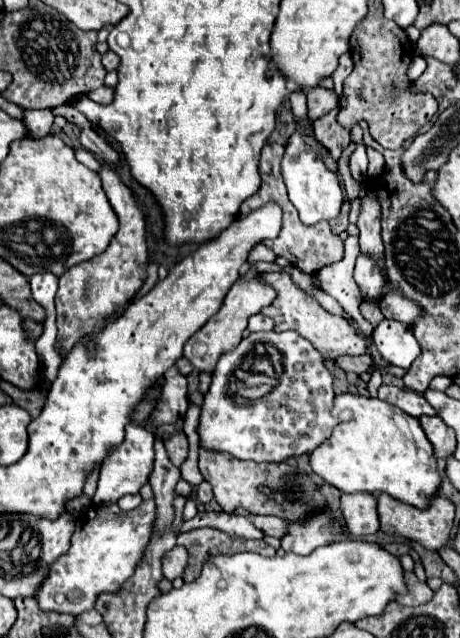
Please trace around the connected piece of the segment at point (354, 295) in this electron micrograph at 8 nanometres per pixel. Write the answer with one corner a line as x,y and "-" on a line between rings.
347,237
345,239
343,261
337,261
337,263
331,263
331,265
323,267
317,273
317,277
321,281
321,287
331,297
335,297
347,309
347,313
355,319
361,333
367,339
371,339
373,327
359,313
359,303
363,301
363,297
361,297
361,291
357,289
357,283
353,281
353,265
355,265
357,255
359,255
359,239
357,237

